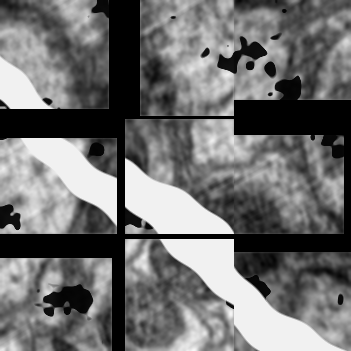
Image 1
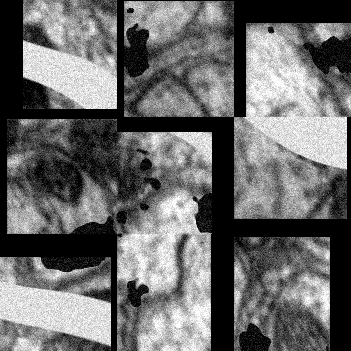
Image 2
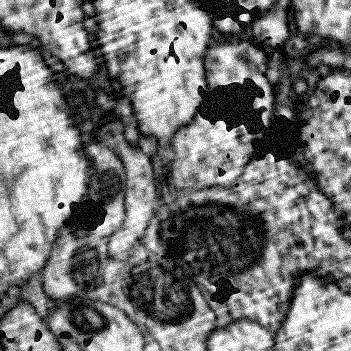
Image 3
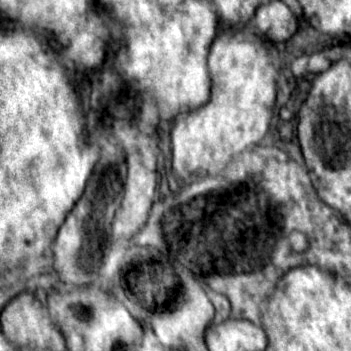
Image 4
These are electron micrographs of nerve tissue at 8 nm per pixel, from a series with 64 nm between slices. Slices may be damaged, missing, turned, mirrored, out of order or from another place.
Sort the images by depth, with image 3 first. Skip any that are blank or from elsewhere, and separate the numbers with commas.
3, 1, 4, 2

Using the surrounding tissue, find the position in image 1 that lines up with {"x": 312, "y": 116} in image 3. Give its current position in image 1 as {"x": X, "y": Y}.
{"x": 327, "y": 79}

